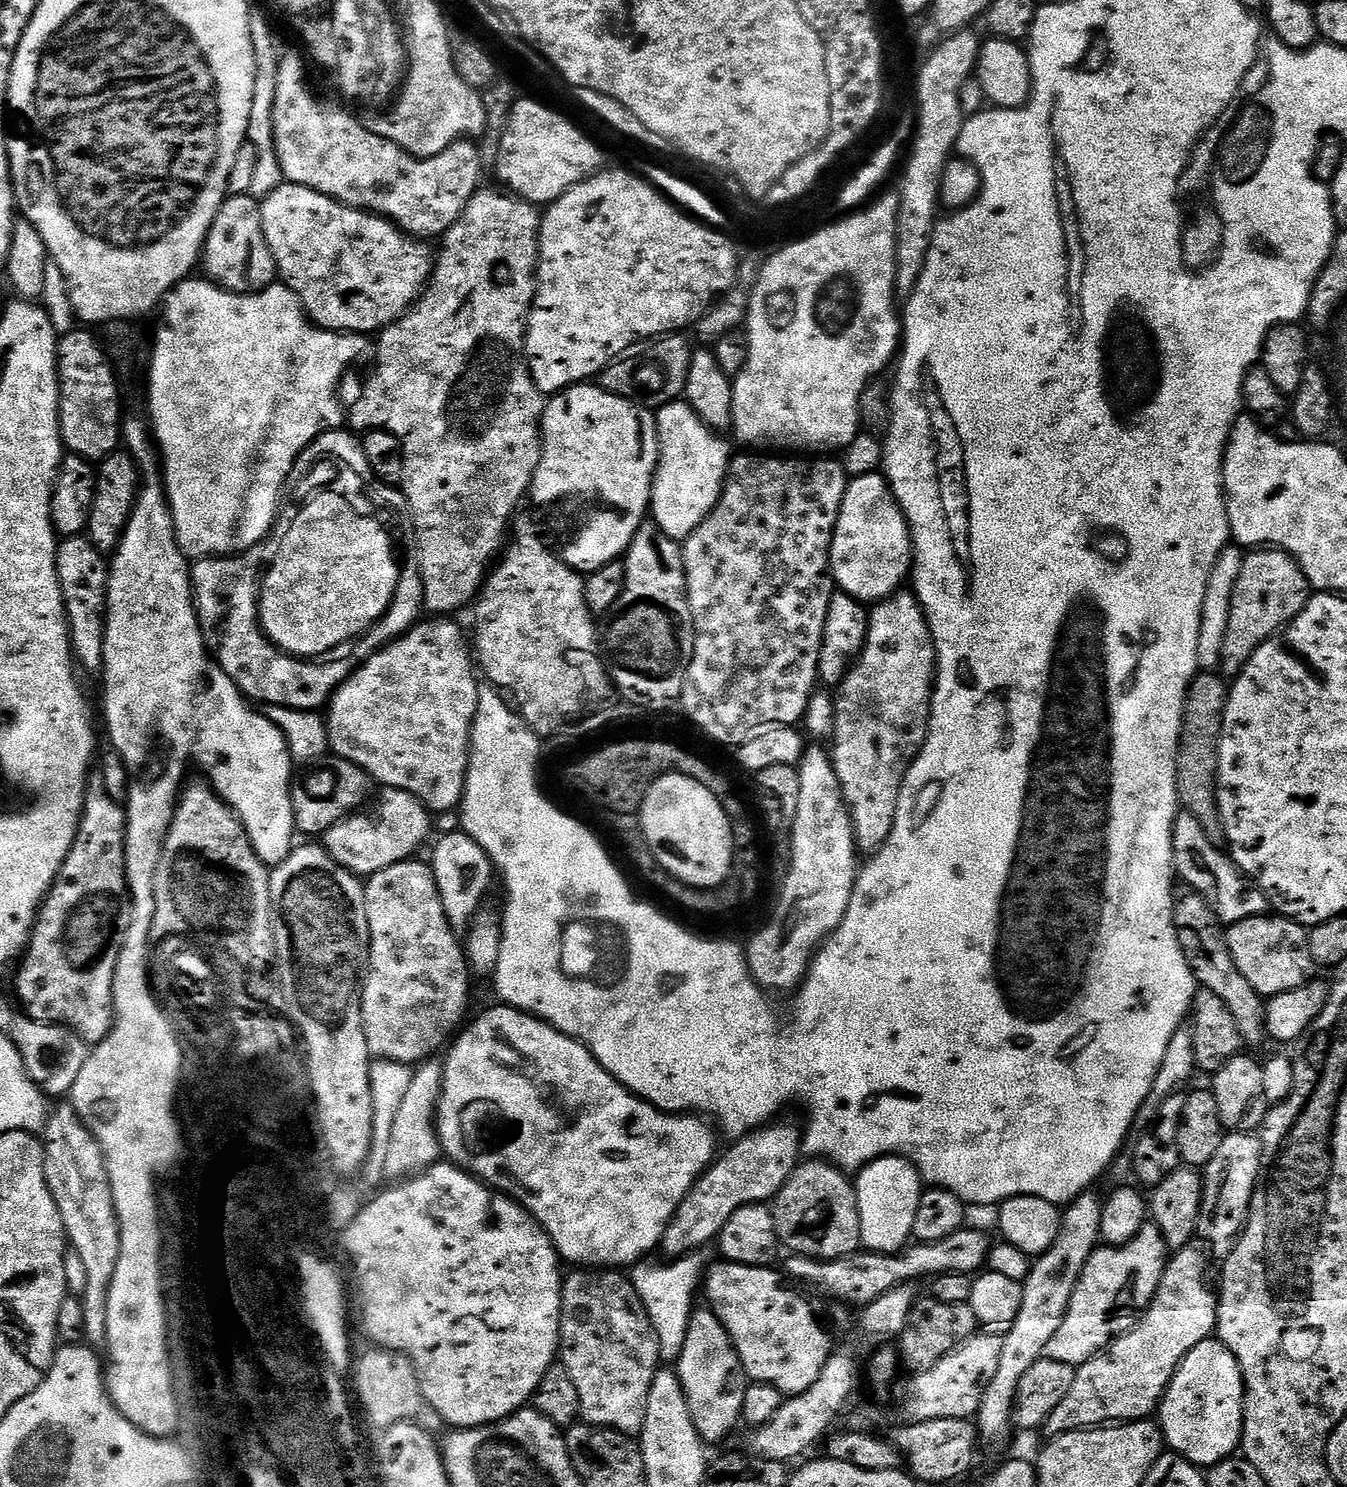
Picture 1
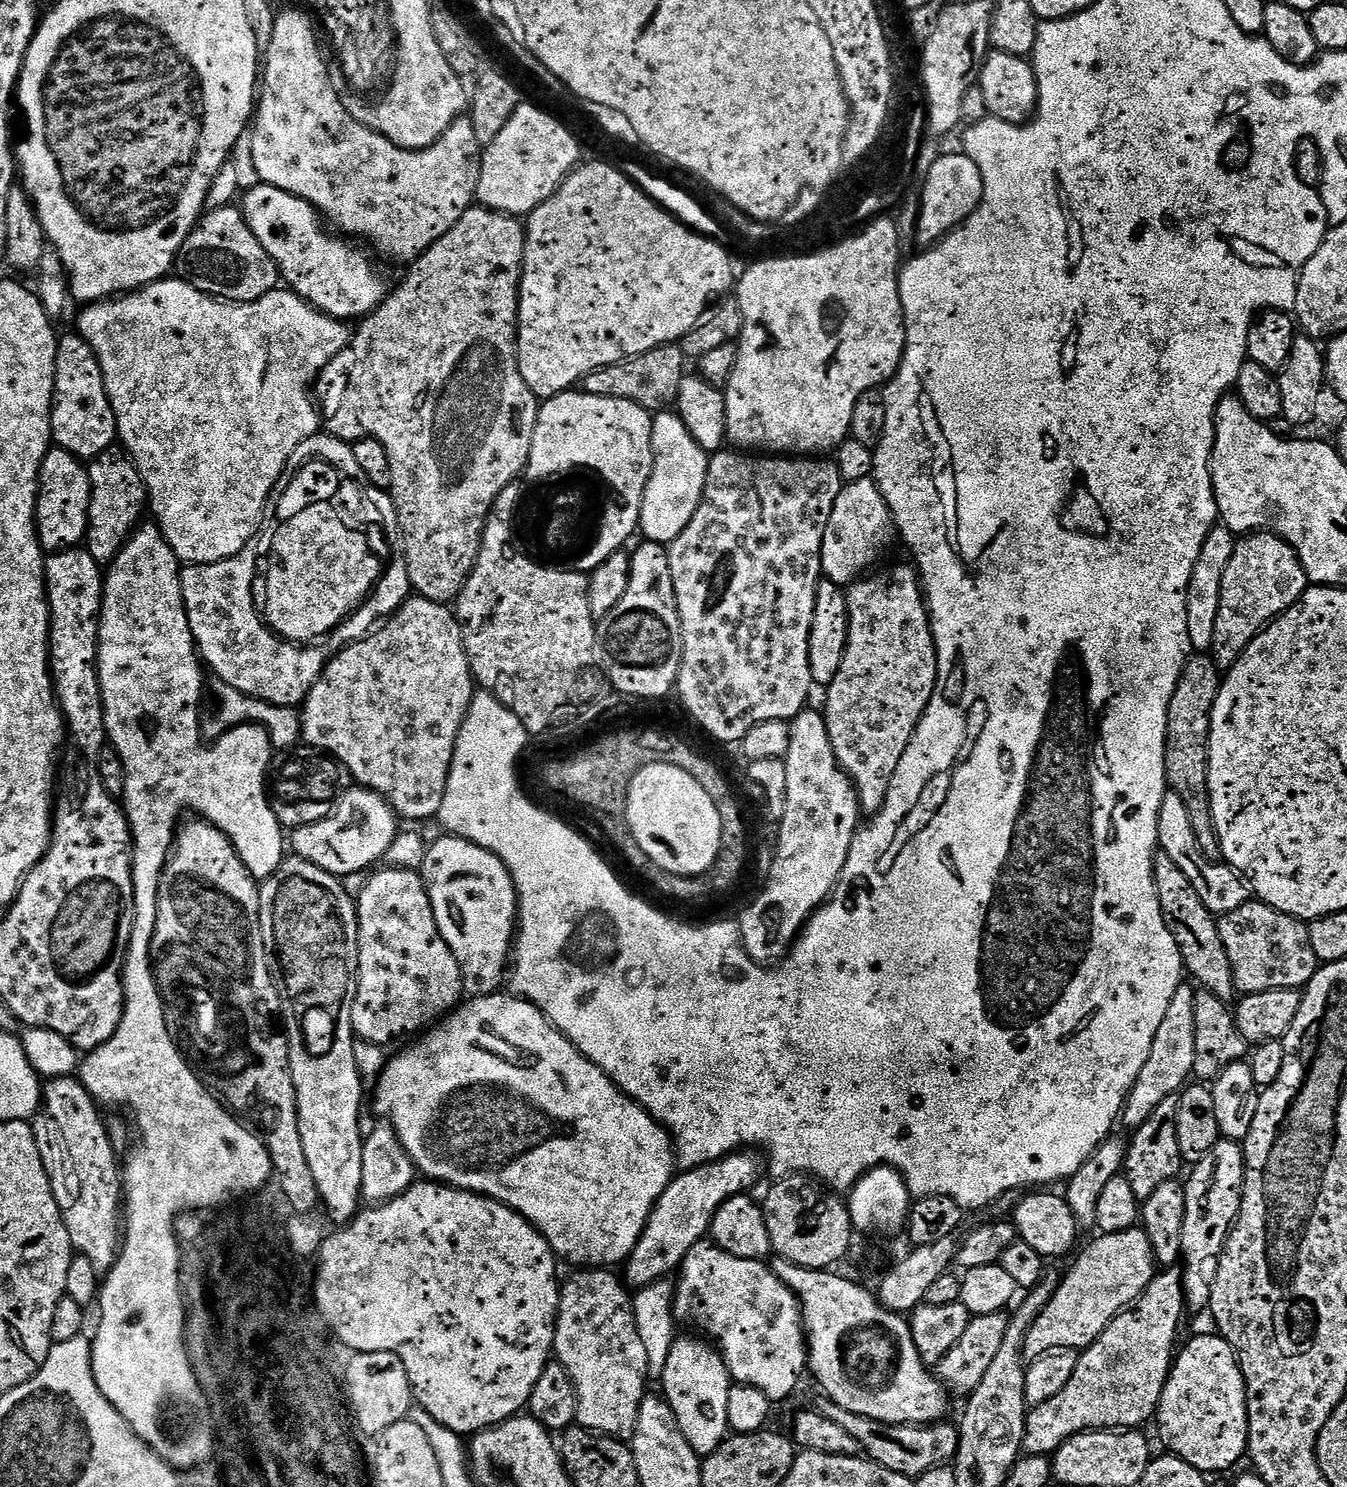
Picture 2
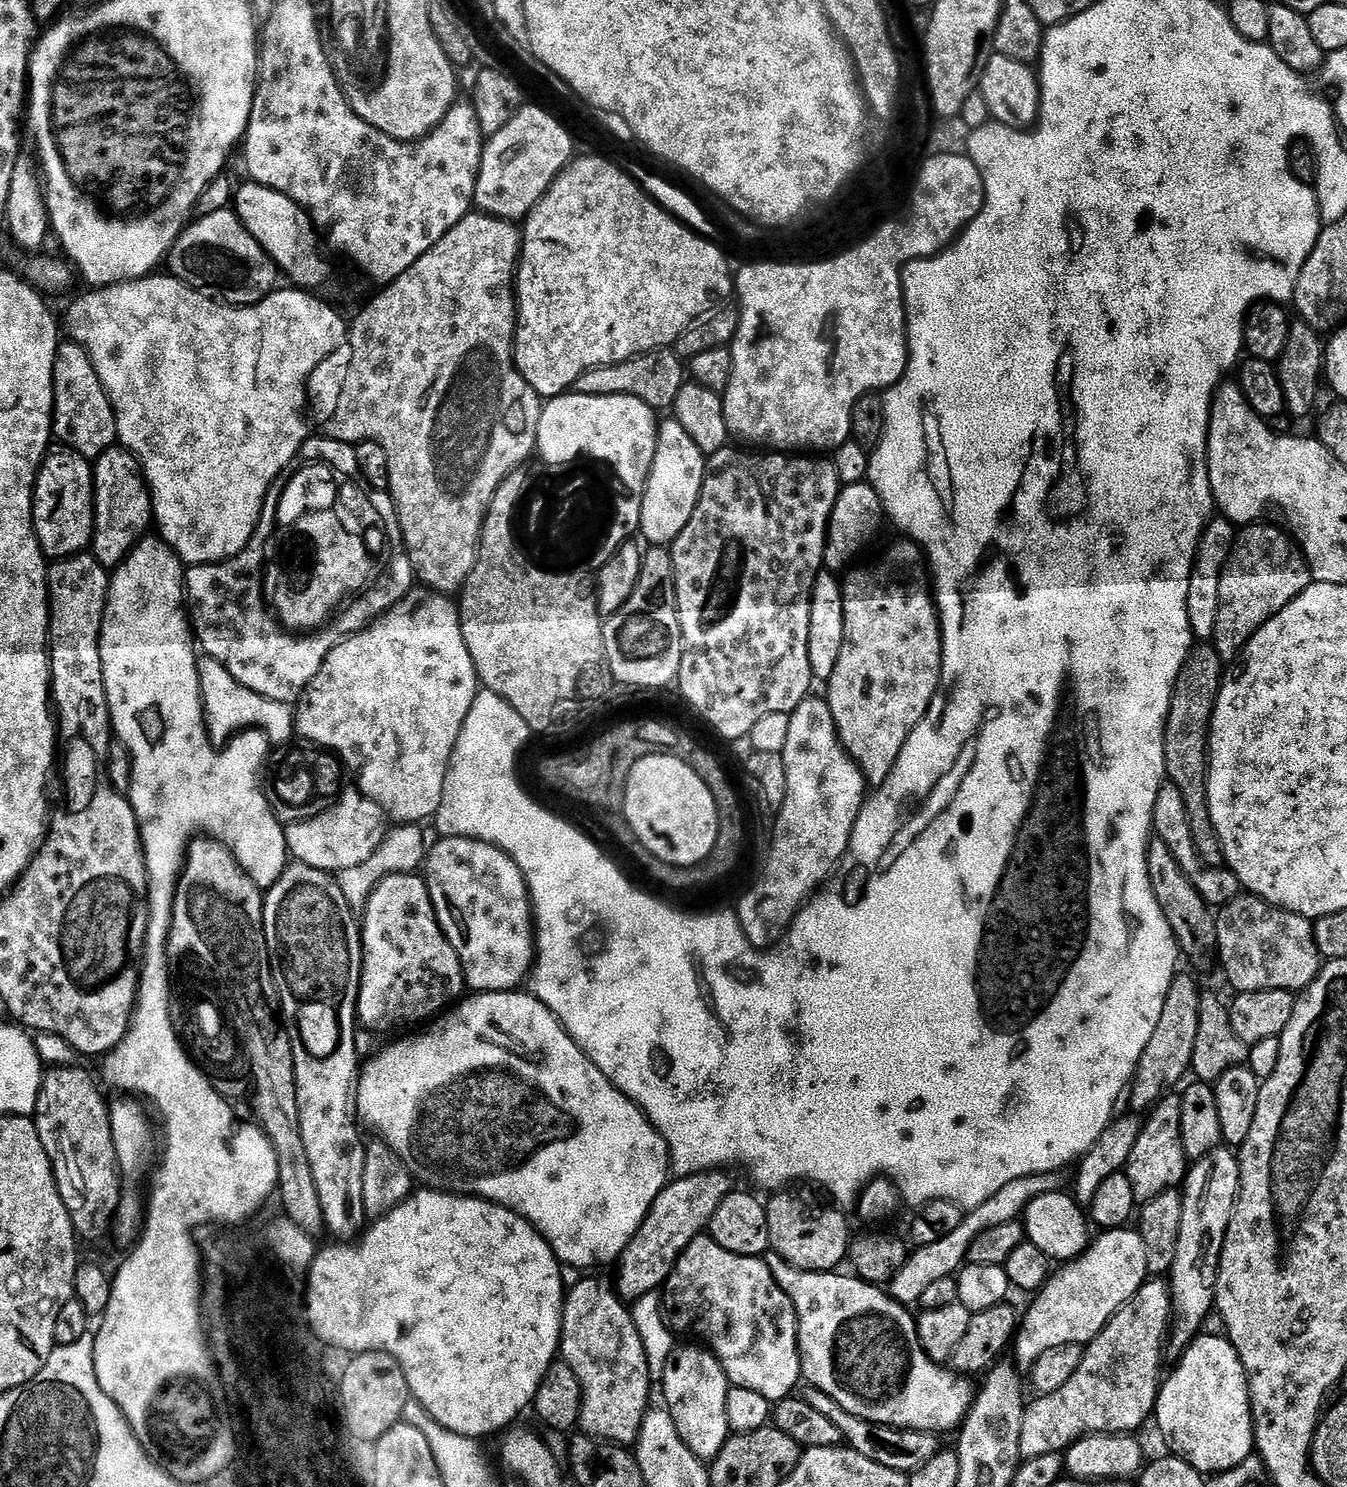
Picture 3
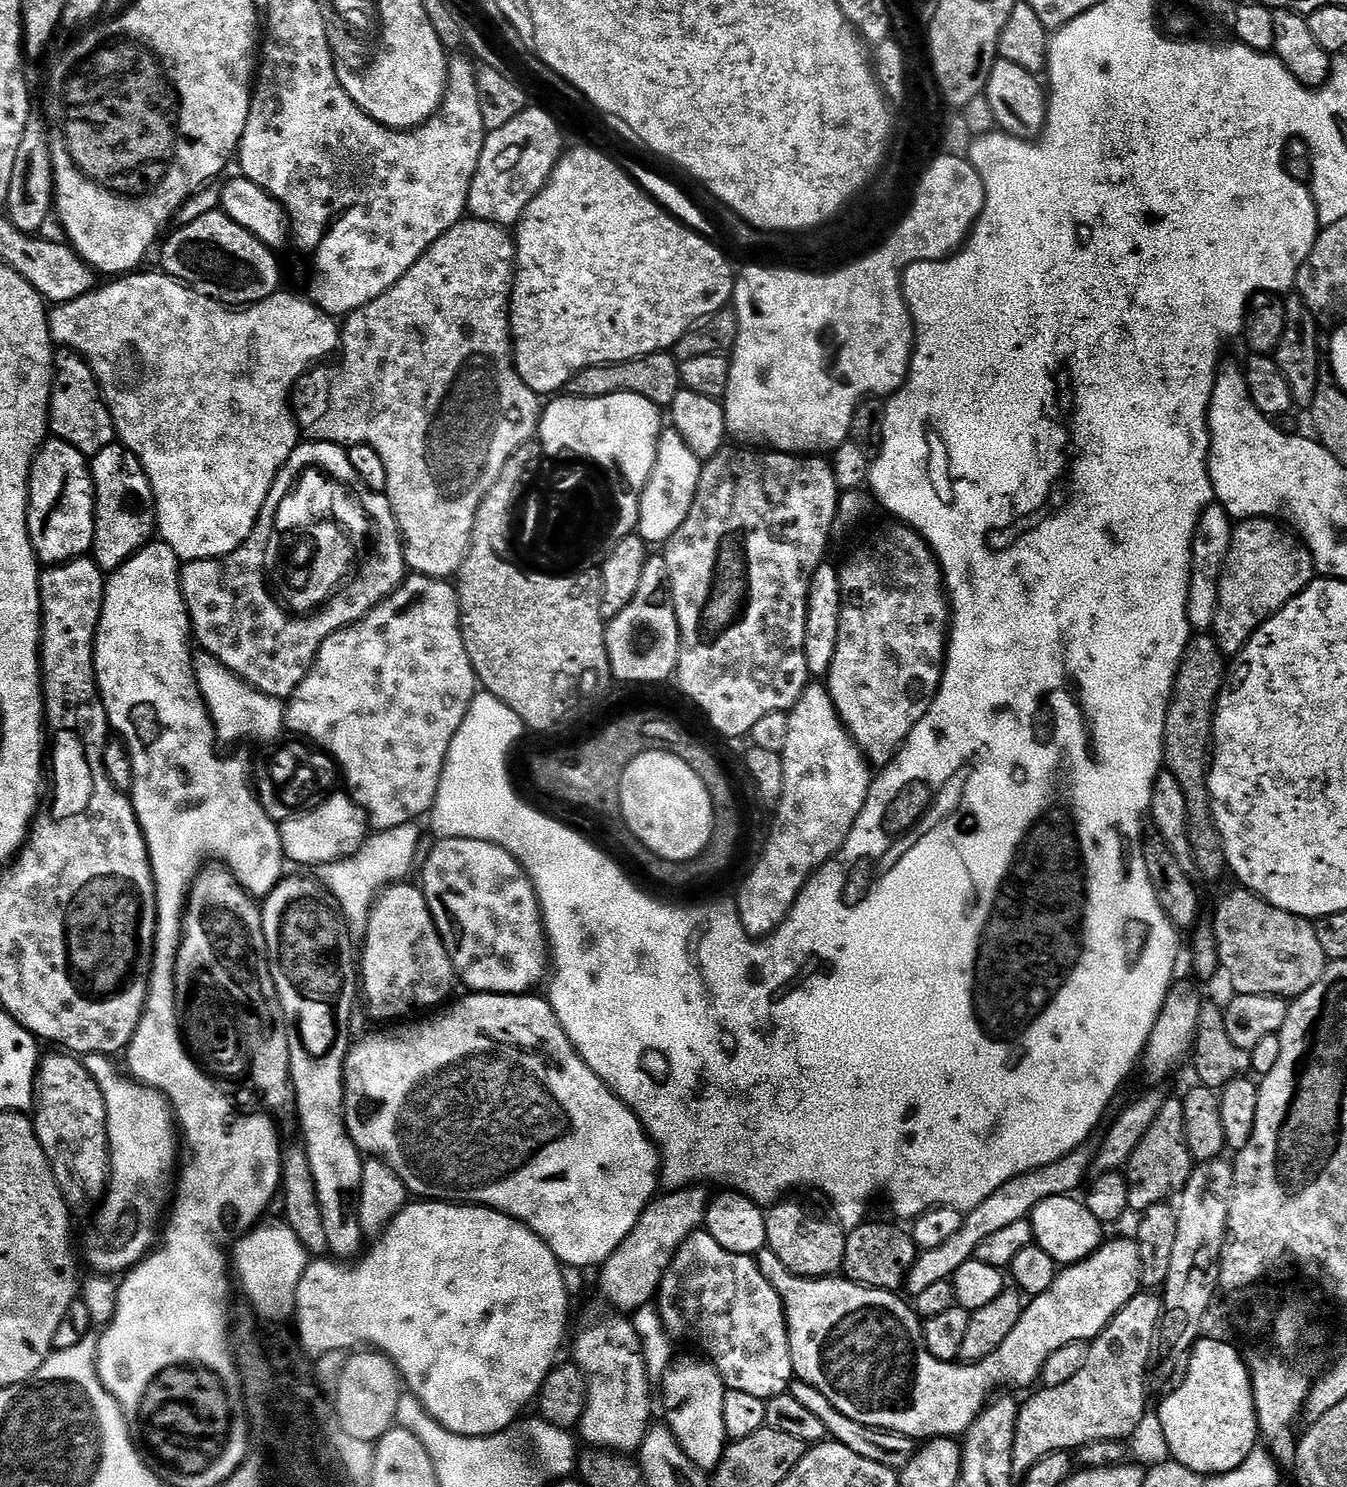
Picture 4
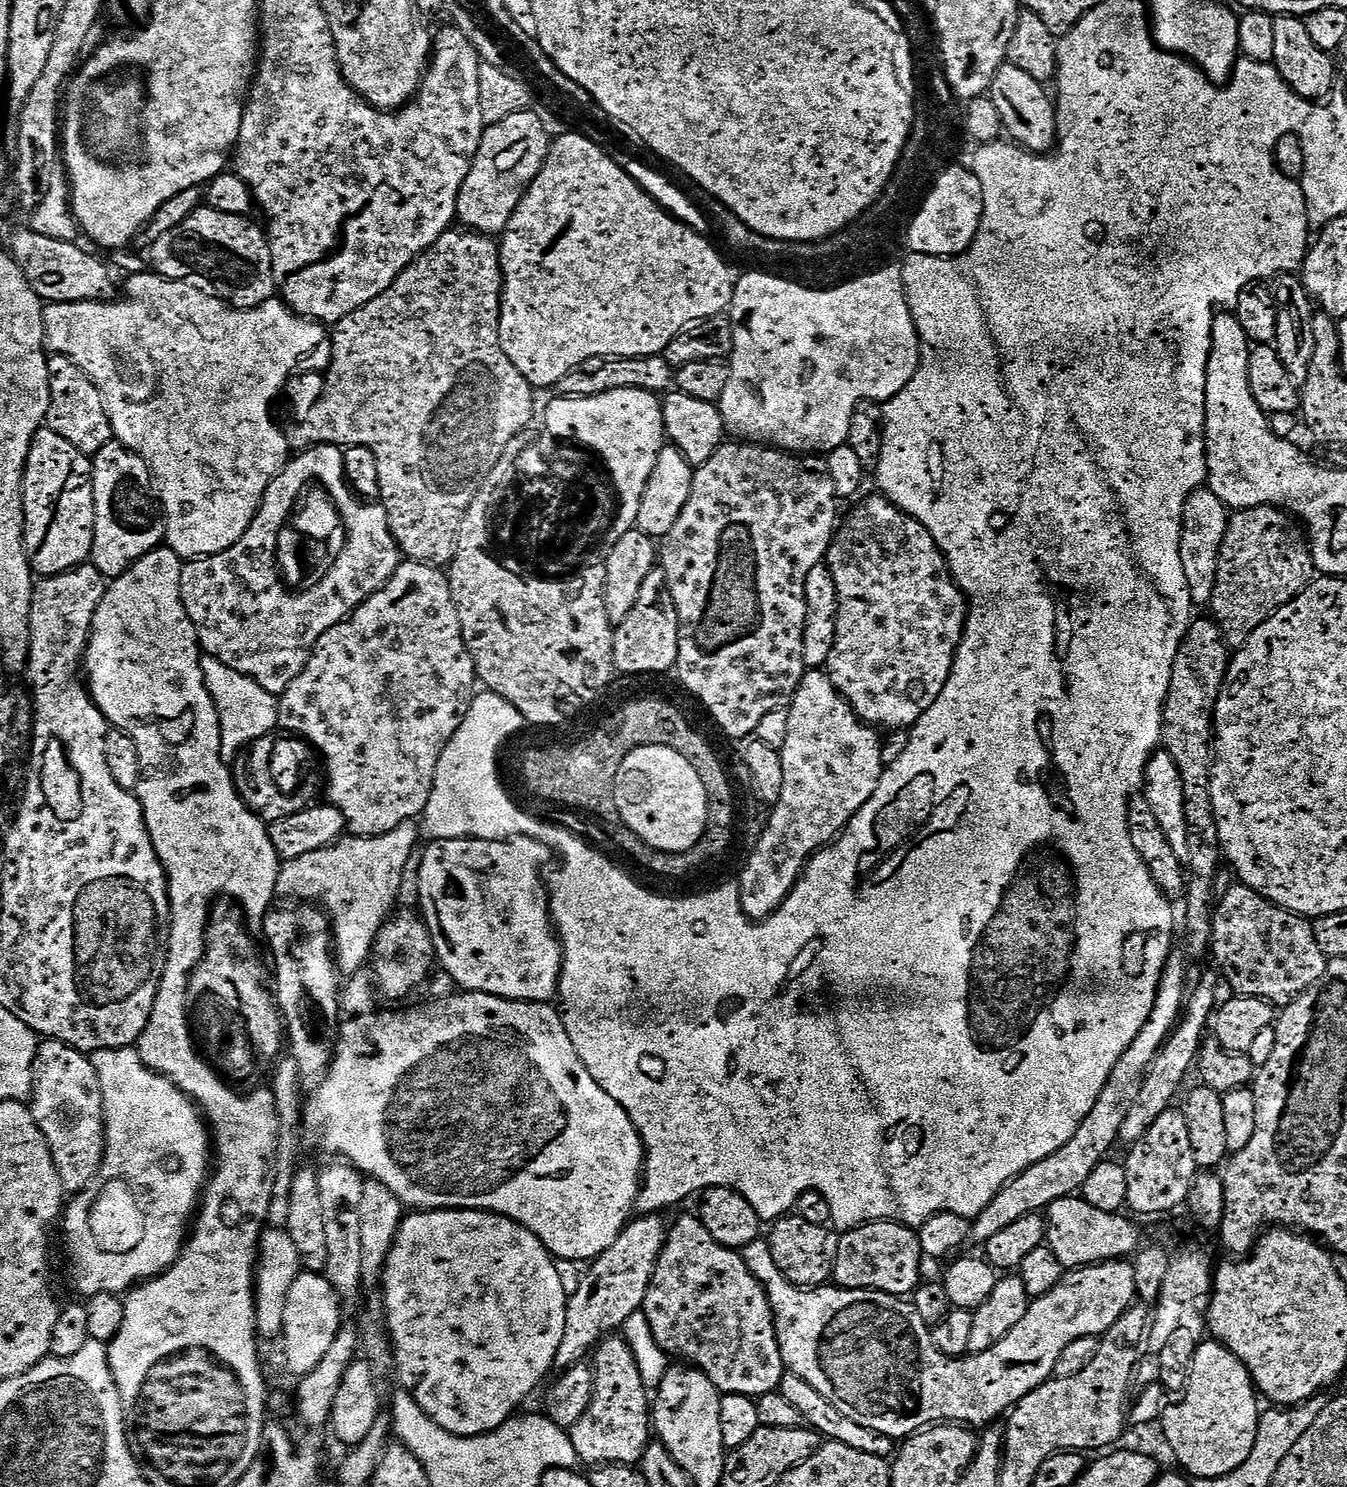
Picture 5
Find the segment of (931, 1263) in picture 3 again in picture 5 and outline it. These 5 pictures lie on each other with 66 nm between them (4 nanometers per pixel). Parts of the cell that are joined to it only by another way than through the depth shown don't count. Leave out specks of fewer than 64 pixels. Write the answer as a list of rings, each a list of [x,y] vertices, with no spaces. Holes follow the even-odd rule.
[[[1169,955],[1159,977],[1159,984],[1155,988],[1148,1017],[1128,1049],[1110,1070],[1110,1076],[1106,1078],[1106,1084],[1102,1086],[1090,1114],[1086,1114],[1086,1118],[1080,1123],[1074,1136],[1066,1142],[1066,1146],[1042,1158],[1042,1162],[1032,1164],[1021,1176],[1016,1176],[993,1198],[990,1206],[982,1210],[982,1214],[974,1217],[970,1224],[971,1243],[983,1246],[987,1240],[994,1238],[994,1234],[998,1234],[998,1230],[1010,1226],[1018,1218],[1028,1216],[1032,1212],[1043,1213],[1054,1202],[1065,1200],[1068,1196],[1076,1196],[1093,1169],[1111,1153],[1108,1151],[1111,1150],[1112,1143],[1115,1145],[1119,1141],[1122,1122],[1126,1122],[1126,1114],[1130,1114],[1130,1106],[1134,1106],[1154,1058],[1160,1053],[1161,1046],[1182,1014],[1182,1007],[1186,1002],[1184,979],[1188,976],[1184,964],[1186,965],[1186,960],[1183,955]]]

